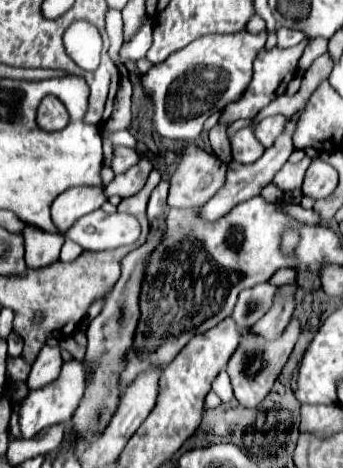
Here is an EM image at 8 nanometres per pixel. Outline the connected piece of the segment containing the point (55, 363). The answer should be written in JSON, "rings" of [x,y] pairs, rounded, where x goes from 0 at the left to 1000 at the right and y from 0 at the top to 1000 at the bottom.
{"rings":[[[128,737],[122,750],[111,754],[99,780],[93,780],[93,793],[87,793],[87,806],[82,806],[76,823],[87,831],[117,831],[134,818],[152,818],[175,801],[175,784],[181,784],[175,741],[169,737],[163,741]]]}

